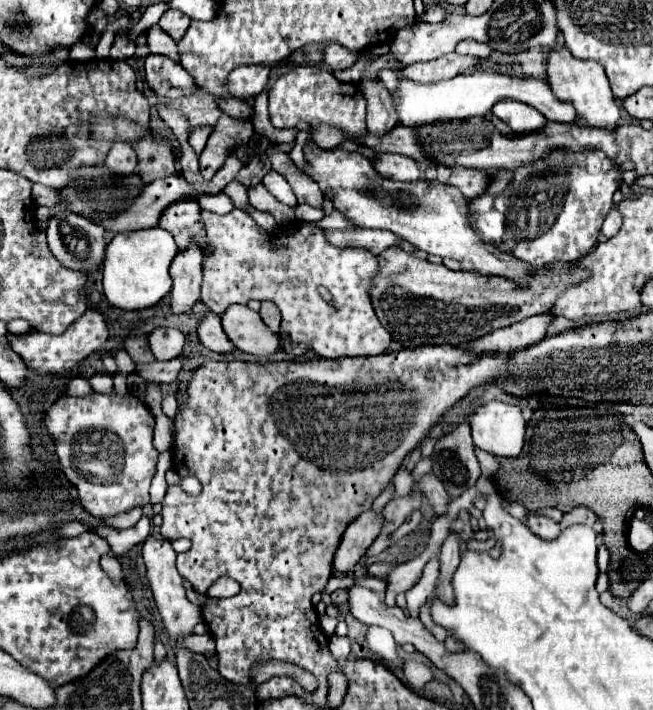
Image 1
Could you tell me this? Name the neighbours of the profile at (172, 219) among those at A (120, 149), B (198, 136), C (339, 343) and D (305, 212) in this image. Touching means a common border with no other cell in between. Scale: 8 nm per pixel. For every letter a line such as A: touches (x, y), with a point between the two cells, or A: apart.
A: apart
B: apart
C: touches (205, 232)
D: apart

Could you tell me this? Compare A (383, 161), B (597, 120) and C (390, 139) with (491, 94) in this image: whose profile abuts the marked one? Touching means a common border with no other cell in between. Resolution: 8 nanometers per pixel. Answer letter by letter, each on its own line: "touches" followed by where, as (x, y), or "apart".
A: apart
B: touches (563, 100)
C: touches (405, 125)

